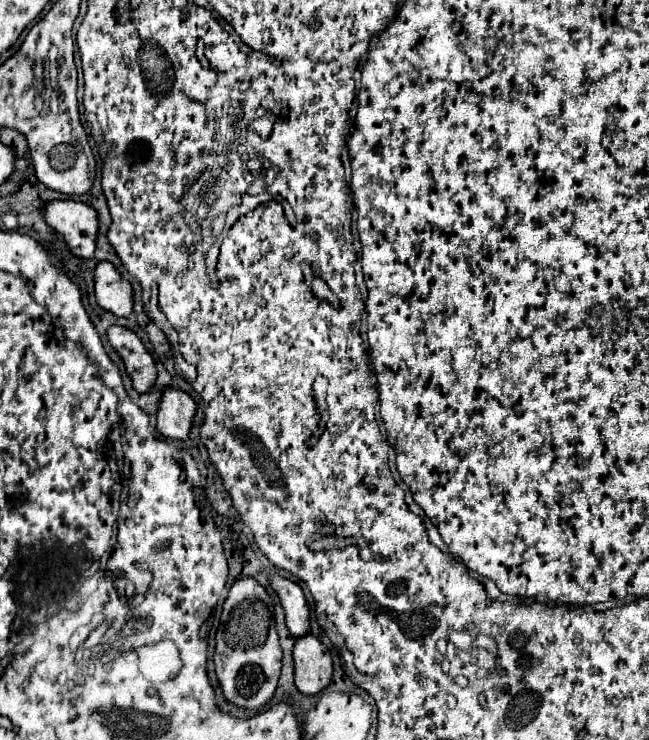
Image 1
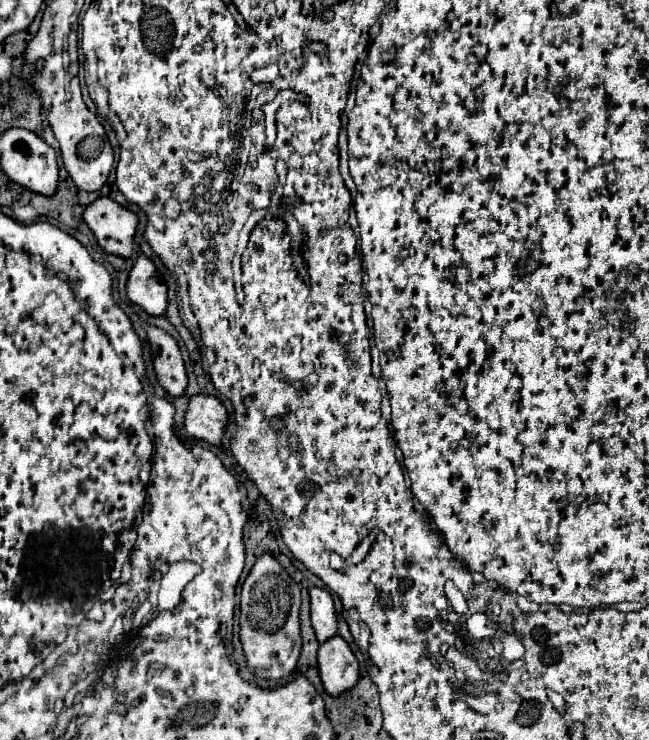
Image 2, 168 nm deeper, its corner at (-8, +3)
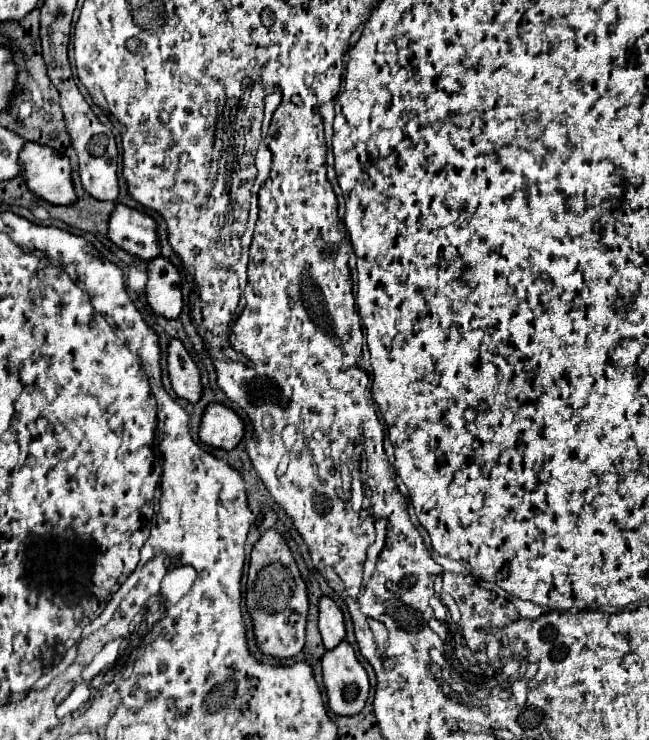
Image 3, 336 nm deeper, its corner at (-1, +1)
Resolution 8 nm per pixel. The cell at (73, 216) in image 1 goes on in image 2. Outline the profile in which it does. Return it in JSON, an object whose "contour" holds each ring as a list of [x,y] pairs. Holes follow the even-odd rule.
{"contour":[[[99,197],[83,211],[83,221],[95,233],[97,243],[103,251],[131,257],[133,235],[137,227],[137,215],[121,207],[109,197]]]}

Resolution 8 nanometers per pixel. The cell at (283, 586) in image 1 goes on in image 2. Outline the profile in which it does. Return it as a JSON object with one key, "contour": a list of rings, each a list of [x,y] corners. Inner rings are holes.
{"contour":[[[309,587],[309,599],[311,599],[311,627],[315,631],[317,641],[323,643],[327,641],[327,637],[333,637],[337,633],[333,599],[327,591],[319,587]]]}

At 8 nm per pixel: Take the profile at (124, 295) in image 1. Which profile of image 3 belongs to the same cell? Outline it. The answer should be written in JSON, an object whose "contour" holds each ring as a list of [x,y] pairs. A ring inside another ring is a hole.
{"contour":[[[156,257],[148,263],[148,303],[166,319],[178,319],[182,313],[182,277],[180,271],[162,257]]]}

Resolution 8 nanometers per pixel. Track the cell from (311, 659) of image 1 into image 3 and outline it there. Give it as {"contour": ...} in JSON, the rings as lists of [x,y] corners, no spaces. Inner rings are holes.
{"contour":[[[348,641],[326,651],[322,657],[322,671],[330,709],[336,715],[358,715],[368,701],[370,683]]]}

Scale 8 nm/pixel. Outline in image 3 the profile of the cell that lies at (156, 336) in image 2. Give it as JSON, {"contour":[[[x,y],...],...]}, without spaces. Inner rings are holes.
{"contour":[[[174,339],[168,347],[168,373],[174,391],[178,397],[188,399],[190,403],[200,401],[202,397],[202,381],[200,381],[200,369],[184,349],[182,341]]]}

